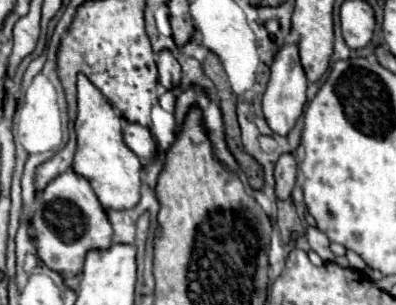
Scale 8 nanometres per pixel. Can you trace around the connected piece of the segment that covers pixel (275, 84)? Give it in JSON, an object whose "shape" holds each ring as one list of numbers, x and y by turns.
{"shape":[[290,43,280,47,280,51,274,55,274,61,270,65,270,81,262,99,264,117,270,125,270,129,278,135,288,135,288,131,294,127,296,119,300,117,304,103,306,103,306,75,302,71,300,59,298,59,298,45]]}

